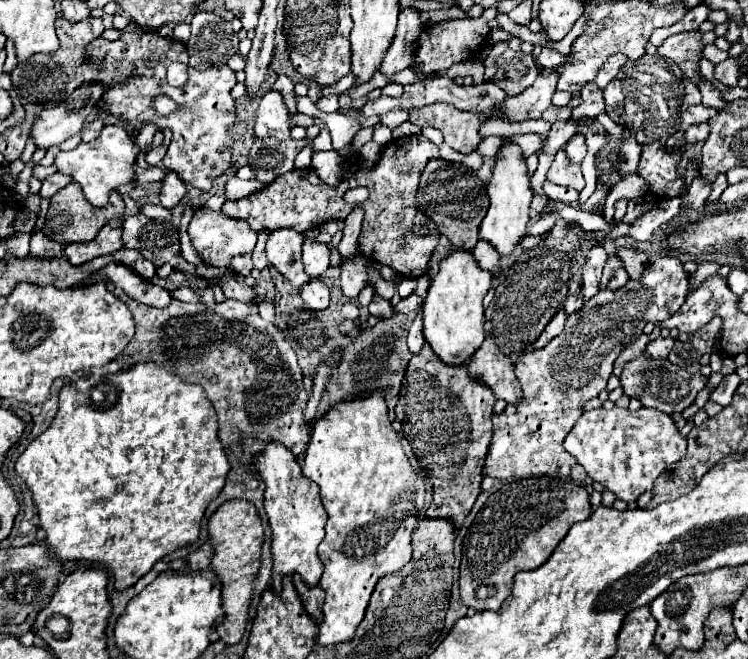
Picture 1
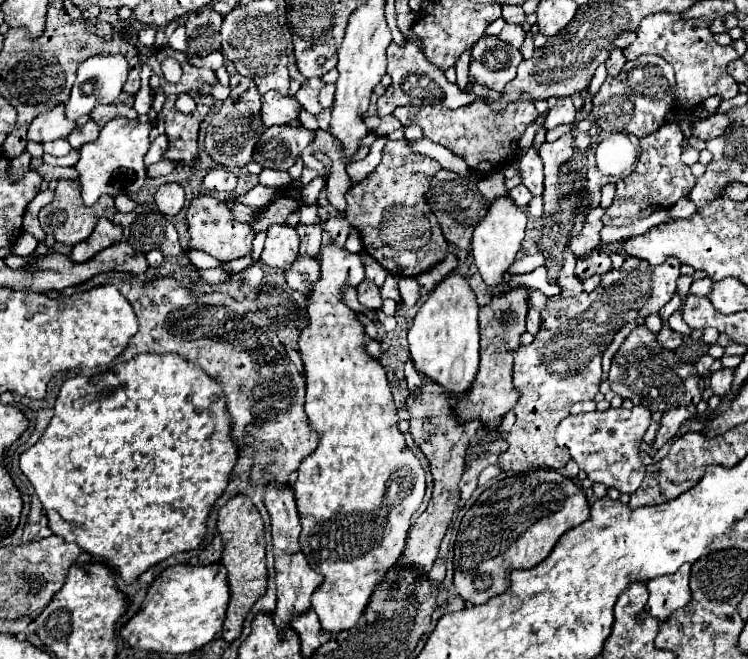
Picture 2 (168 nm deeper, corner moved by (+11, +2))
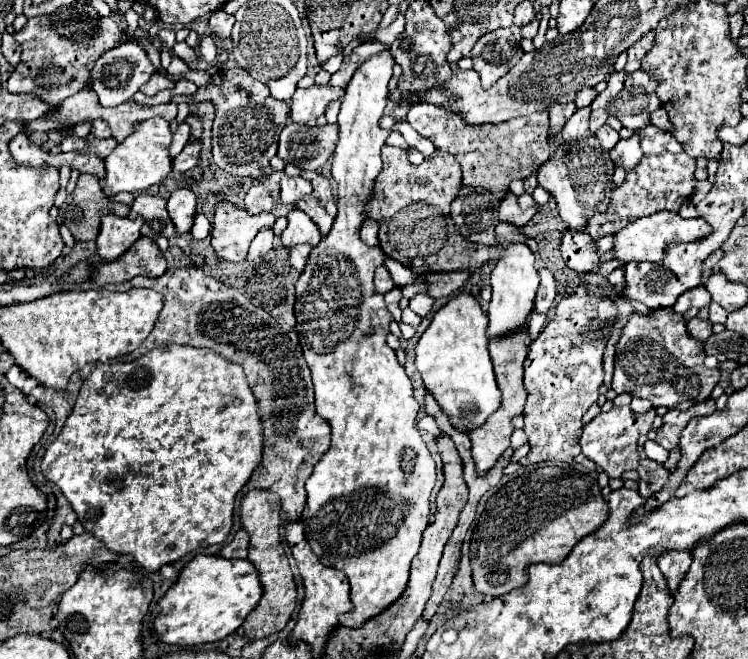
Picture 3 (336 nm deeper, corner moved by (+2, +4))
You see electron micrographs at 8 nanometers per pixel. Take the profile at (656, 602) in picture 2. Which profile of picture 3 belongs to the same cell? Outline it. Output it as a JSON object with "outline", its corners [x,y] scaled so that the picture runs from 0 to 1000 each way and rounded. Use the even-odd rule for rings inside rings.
{"outline":[[[892,836],[889,842],[884,842],[881,863],[892,879],[892,891],[894,891],[897,903],[902,903],[908,897],[908,888],[916,879],[924,854],[926,854],[924,836]]]}

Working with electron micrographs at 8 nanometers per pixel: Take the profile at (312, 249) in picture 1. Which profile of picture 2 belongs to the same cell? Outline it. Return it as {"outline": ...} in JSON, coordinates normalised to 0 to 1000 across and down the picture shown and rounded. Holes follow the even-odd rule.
{"outline":[[[398,338],[398,357],[401,357],[401,384],[409,384],[414,390],[422,390],[428,381],[430,366],[430,344],[422,341],[404,341]]]}

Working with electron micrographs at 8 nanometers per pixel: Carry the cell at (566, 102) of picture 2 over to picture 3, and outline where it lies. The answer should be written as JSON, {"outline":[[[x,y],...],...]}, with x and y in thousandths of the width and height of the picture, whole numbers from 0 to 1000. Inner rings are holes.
{"outline":[[[779,132],[774,141],[771,141],[771,147],[769,147],[769,159],[771,159],[771,165],[777,165],[777,162],[785,162],[793,150],[795,150],[795,135],[790,135],[790,132]]]}

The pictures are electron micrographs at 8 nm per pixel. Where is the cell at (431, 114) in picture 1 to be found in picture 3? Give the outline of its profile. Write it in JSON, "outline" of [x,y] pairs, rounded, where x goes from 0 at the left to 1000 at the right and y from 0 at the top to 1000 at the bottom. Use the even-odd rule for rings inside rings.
{"outline":[[[555,156],[544,171],[547,190],[590,229],[600,229],[608,235],[619,256],[619,281],[646,284],[656,290],[664,302],[672,302],[680,290],[680,278],[686,272],[702,272],[734,241],[734,178],[731,168],[710,171],[705,178],[694,178],[683,184],[683,196],[667,196],[667,190],[646,187],[627,190],[608,168],[595,162],[584,162],[579,156]]]}

